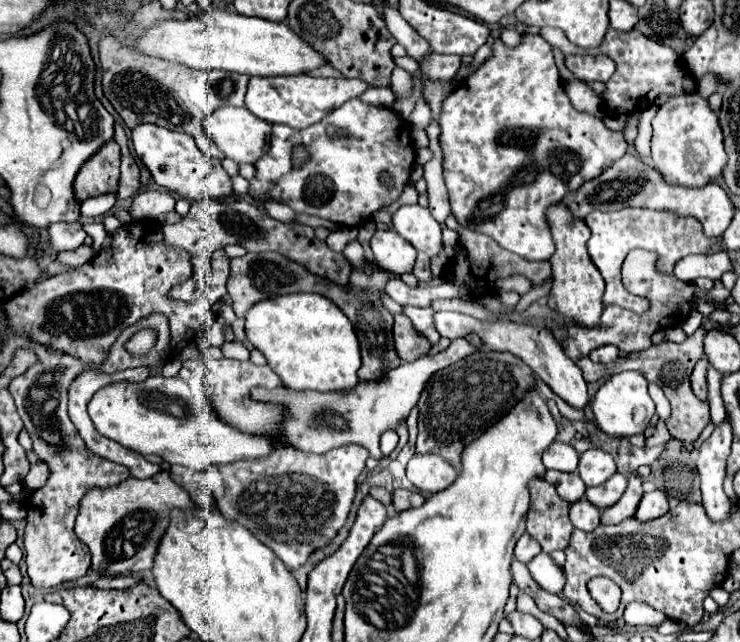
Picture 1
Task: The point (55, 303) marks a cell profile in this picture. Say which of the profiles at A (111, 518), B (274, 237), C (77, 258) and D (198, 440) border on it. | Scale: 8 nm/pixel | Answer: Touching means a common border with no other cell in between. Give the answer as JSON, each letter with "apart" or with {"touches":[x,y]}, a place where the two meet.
{"A":{"touches":[144,479]},"B":{"touches":[177,246]},"C":{"touches":[86,262]},"D":{"touches":[94,425]}}

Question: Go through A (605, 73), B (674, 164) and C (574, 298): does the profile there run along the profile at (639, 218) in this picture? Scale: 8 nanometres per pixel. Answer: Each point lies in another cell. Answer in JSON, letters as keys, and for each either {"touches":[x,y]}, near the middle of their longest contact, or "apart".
{"A":"apart","B":"apart","C":{"touches":[594,263]}}

